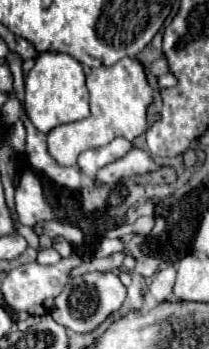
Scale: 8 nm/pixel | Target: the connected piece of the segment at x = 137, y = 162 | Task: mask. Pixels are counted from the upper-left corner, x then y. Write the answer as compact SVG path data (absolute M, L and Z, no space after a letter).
M132 149L122 159L100 169L98 181L100 183L116 183L118 179L144 175L144 173L150 173L150 171L156 171L156 169L160 169L160 165L152 159L150 153L146 153L144 149Z

